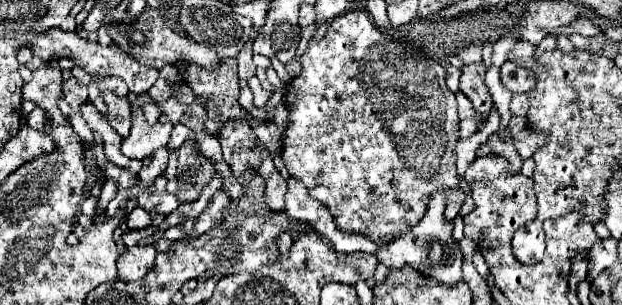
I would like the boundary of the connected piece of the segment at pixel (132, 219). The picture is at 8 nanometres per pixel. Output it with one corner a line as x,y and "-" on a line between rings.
135,207
133,213
127,215
127,227
129,229
143,229
149,225
151,225
151,215
141,207

